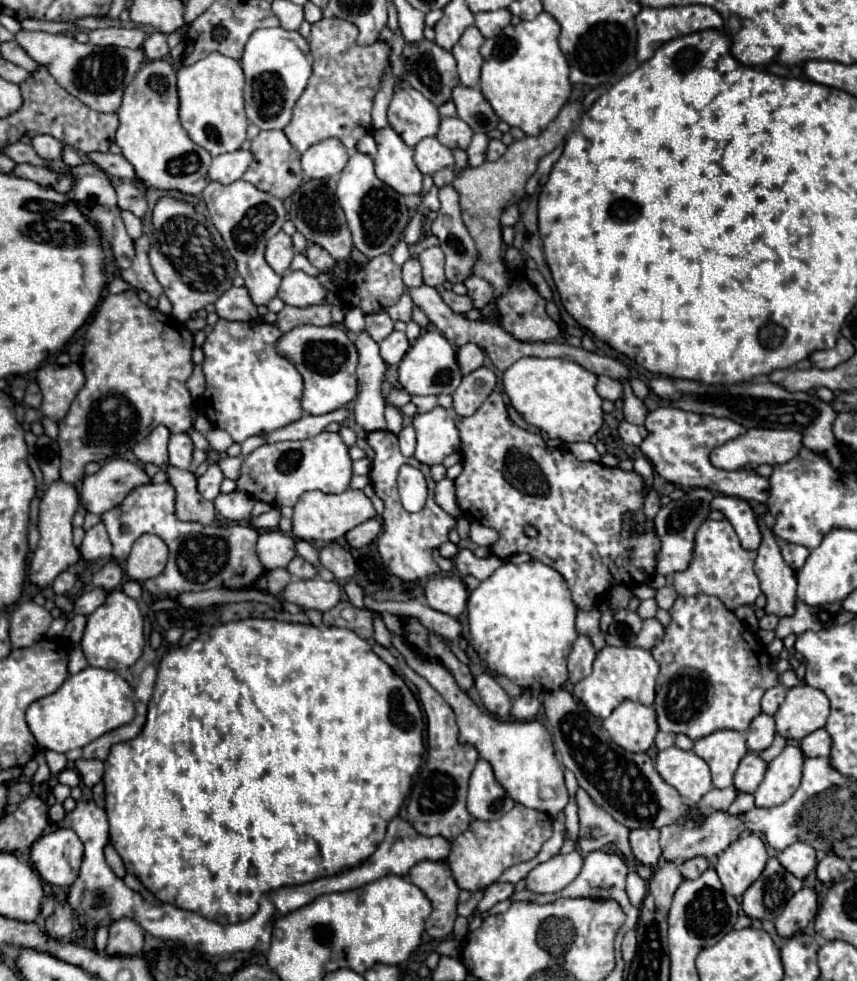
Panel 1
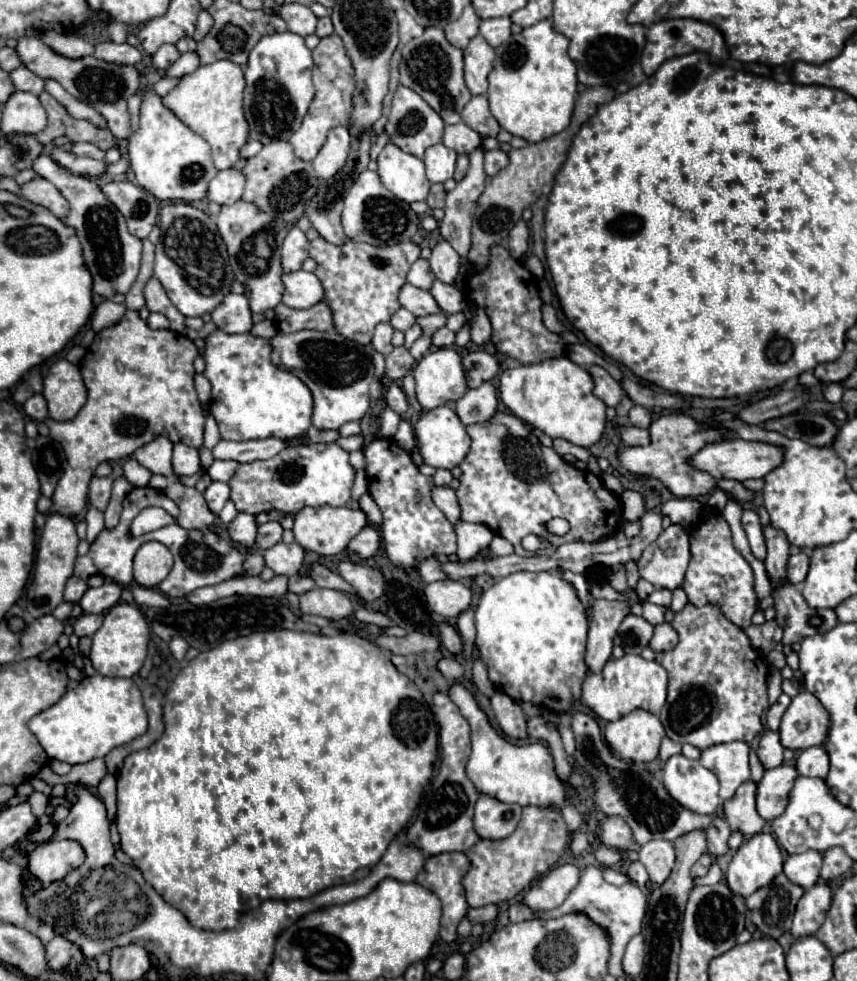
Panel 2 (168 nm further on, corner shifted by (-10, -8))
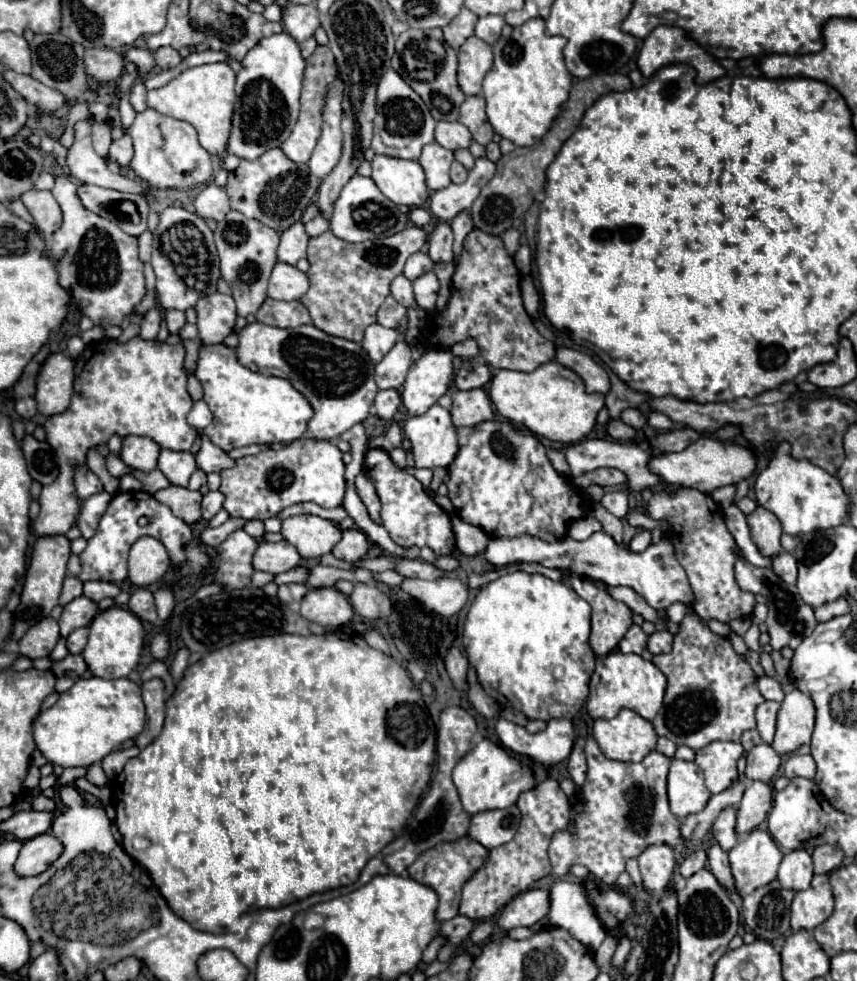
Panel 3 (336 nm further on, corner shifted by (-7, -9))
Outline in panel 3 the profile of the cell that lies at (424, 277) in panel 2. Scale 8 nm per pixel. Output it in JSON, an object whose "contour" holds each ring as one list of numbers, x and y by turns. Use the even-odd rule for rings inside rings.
{"contour":[[413,253,407,259,407,263,405,263,403,275,409,281,415,281,417,277,421,277,423,273,429,273,429,271,433,271,433,261,429,259,429,255,425,255,425,253]]}

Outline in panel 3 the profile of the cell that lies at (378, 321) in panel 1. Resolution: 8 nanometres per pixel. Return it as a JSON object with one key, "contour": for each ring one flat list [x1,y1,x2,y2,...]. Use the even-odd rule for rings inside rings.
{"contour":[[373,323,365,329,363,347,371,357,371,361,379,363,385,357,385,353,397,343,397,337,399,333,395,329,387,329,387,327,381,327,379,323]]}

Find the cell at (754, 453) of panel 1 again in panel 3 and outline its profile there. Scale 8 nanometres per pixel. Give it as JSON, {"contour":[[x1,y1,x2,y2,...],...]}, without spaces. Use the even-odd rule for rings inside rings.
{"contour":[[701,435,701,439,697,439,695,443,691,443,687,449,683,449,679,453,665,453,665,455,653,457,647,467,653,475,657,475,667,485,691,487,691,489,697,489,697,491,709,495,719,487,735,485,735,483,747,479,749,475,753,475,755,455,747,447,727,445,727,443,721,443,717,439]]}

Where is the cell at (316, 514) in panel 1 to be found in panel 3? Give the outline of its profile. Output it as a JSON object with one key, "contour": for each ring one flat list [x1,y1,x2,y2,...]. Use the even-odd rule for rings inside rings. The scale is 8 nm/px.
{"contour":[[293,515,283,519,281,535,305,559,331,553,341,539,341,531,333,521,325,521,315,515]]}

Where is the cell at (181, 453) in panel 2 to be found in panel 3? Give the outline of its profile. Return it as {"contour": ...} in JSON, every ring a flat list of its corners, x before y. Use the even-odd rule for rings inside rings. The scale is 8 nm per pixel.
{"contour":[[163,449,159,453,159,461,157,461,157,469,169,479,171,485,179,485,179,487,187,487,189,477,193,475,193,471,197,469,195,465,195,457,189,451,169,451]]}

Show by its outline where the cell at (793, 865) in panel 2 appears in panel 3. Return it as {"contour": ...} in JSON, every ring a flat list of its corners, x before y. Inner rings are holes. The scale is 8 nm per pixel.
{"contour":[[795,849,783,857,777,879,785,889,803,891,805,887,809,887,811,877,813,877,813,861,805,849]]}

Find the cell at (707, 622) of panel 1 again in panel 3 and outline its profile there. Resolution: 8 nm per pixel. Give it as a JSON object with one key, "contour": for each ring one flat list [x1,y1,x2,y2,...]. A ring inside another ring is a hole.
{"contour":[[685,615,681,621,681,629,675,635,673,651,667,655,653,657,655,667,667,677,665,691,665,729,655,729,657,735,671,739,675,745,687,745,691,749,703,749,713,741,739,741,741,733,747,729,755,729,755,709,763,703,763,695,755,685,755,673,745,661,745,657,737,655,727,637,711,633,695,615]]}

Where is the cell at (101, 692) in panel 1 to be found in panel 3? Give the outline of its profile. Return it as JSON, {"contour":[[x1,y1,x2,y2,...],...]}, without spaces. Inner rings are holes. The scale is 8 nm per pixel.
{"contour":[[89,677,89,679,77,679,69,691,59,695,53,707,39,713,39,717,33,723,33,739,37,749,45,755,49,763,59,767,87,767,99,763,123,741,135,739,143,731,143,725,145,725,145,705,141,699,141,687,137,683,133,683,131,679,109,681,101,677]]}

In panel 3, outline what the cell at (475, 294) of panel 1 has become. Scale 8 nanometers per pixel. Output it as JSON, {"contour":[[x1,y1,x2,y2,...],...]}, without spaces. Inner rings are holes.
{"contour":[[467,339,467,341,463,341,463,343,453,345,453,347,451,347,451,353,453,353,455,357,461,357,461,359,473,359,473,357,479,355,479,347,477,347,475,339]]}

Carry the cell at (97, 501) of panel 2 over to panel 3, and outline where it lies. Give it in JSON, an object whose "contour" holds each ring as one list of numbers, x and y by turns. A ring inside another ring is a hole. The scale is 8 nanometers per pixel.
{"contour":[[77,465,77,467,75,467,73,483,75,483,75,495,77,495,77,499,81,499,81,501,85,501,85,499,89,499,91,495,103,491,103,485,101,485,99,477,97,477,93,471,89,471,87,465]]}

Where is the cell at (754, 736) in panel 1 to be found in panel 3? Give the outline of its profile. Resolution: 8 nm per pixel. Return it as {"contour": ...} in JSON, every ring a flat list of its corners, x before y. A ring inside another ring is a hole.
{"contour":[[761,743,757,747,753,747,747,753,747,769,745,769,745,777,753,779,753,781,763,781,763,783,771,783,771,779,777,775,781,765,781,757,773,751,771,745]]}

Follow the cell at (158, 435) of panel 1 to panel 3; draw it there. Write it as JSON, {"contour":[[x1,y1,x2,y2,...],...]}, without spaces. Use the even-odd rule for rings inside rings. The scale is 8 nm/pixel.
{"contour":[[127,435,123,439,121,461,133,469,141,469,145,473,153,471,157,467,157,455,159,455,159,445,147,437]]}

